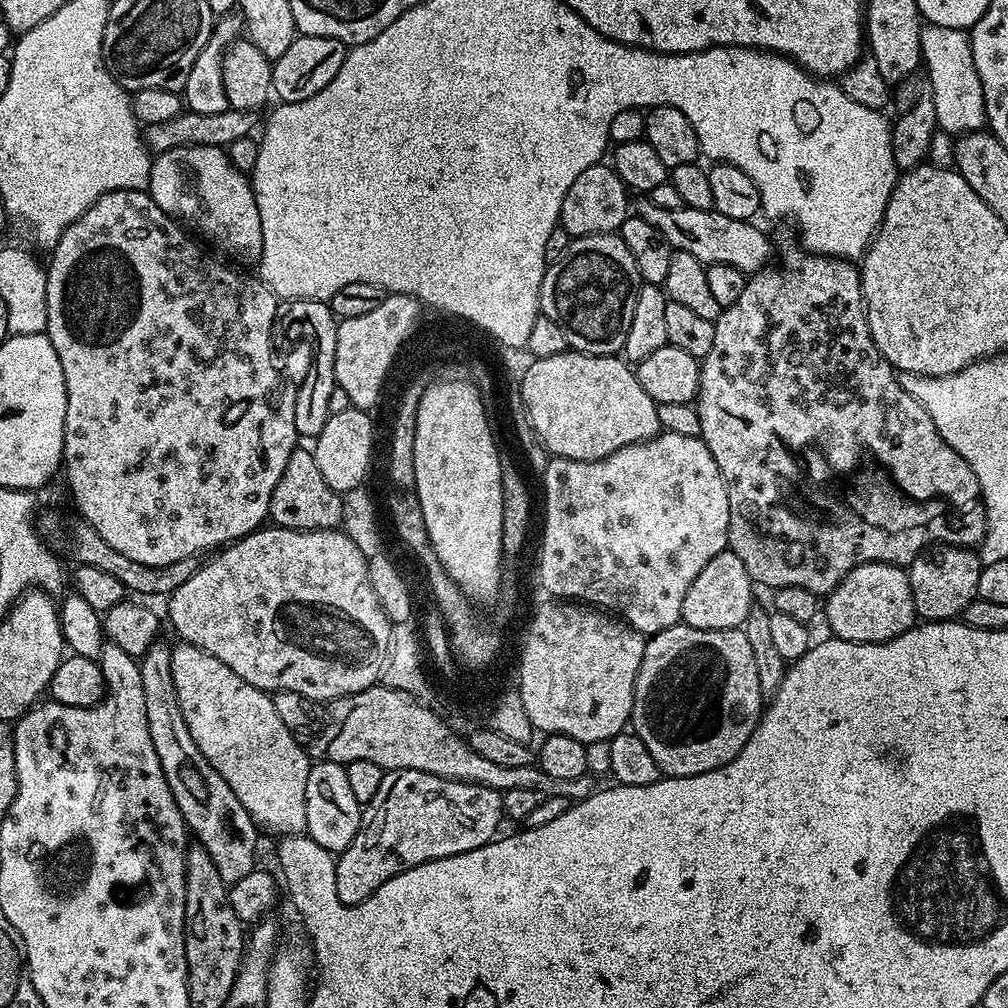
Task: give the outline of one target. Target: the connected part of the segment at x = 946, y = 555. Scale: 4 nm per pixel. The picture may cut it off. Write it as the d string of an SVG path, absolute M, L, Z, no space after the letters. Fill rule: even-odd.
M933 543L921 550L906 568L917 617L924 622L957 619L964 607L977 599L981 567L979 555L968 546Z

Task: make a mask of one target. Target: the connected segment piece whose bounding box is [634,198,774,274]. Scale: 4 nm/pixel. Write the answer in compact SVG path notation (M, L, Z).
M640 198L634 204L635 215L641 216L666 242L677 252L694 254L706 266L725 264L736 267L745 274L755 274L773 259L774 244L768 241L768 236L752 220L735 220L726 218L726 214L718 211L694 210L693 208L679 208L666 210L662 206L652 203L651 199Z

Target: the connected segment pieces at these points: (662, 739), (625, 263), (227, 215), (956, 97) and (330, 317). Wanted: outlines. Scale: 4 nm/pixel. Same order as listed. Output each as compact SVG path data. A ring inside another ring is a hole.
M681 622L647 637L632 699L630 728L646 742L646 750L654 754L654 762L665 777L697 776L725 768L746 746L762 715L760 700L754 650L750 650L750 638L740 628L698 630Z
M619 234L577 236L562 258L545 267L540 311L550 322L558 322L566 333L569 349L587 352L590 356L615 356L624 351L641 283L634 254L626 250L626 242L622 242Z
M186 145L157 155L152 161L146 191L173 220L193 233L201 232L218 251L225 252L220 254L259 261L262 218L258 218L258 202L254 198L252 181L235 168L223 147Z
M925 23L920 30L920 55L934 98L939 131L967 134L985 127L982 82L974 70L974 54L969 33L962 28L947 28Z
M290 300L288 312L284 312L284 324L292 324L296 332L316 332L316 340L320 340L320 356L316 356L316 368L312 368L312 376L308 376L308 384L304 384L304 392L300 392L300 408L294 409L296 431L301 437L315 438L320 435L322 426L326 426L330 415L330 394L336 389L334 374L334 346L336 345L336 316L332 313L331 303L323 300Z

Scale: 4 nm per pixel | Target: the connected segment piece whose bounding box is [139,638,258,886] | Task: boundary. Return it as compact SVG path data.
M160 638L144 656L139 657L142 690L146 697L146 722L150 726L154 750L158 750L158 762L162 762L162 774L166 774L166 782L174 794L174 802L178 802L178 810L182 810L189 833L200 839L197 840L199 847L210 854L214 866L218 866L218 874L222 874L224 883L231 886L257 867L258 825L234 796L226 779L206 760L190 736L174 686L172 649L171 643L167 644L164 638Z

